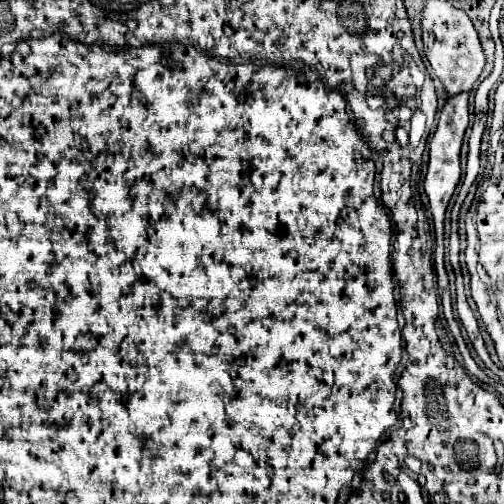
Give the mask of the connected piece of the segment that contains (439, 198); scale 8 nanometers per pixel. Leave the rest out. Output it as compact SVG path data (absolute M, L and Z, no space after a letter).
M459 93L459 97L449 97L447 105L443 107L441 111L441 117L439 117L439 125L437 125L437 131L435 135L431 137L431 143L429 143L429 167L427 167L427 175L425 175L423 186L427 197L429 197L429 207L431 215L433 215L433 227L435 227L435 246L434 246L434 268L437 277L437 285L439 287L439 293L441 293L441 303L443 303L443 311L445 311L445 317L447 317L447 323L449 323L449 329L455 337L455 343L459 347L459 351L462 358L465 359L465 369L469 369L471 375L479 377L483 383L487 381L487 377L483 375L483 371L479 369L479 365L473 361L463 337L461 337L461 331L459 331L459 325L457 321L453 319L453 313L451 313L451 297L449 297L449 279L444 266L445 247L444 247L444 219L449 205L449 199L459 183L459 177L461 177L461 167L459 167L459 151L461 151L461 143L463 143L463 135L465 135L465 129L467 129L467 123L469 123L469 109L467 109L467 93Z

